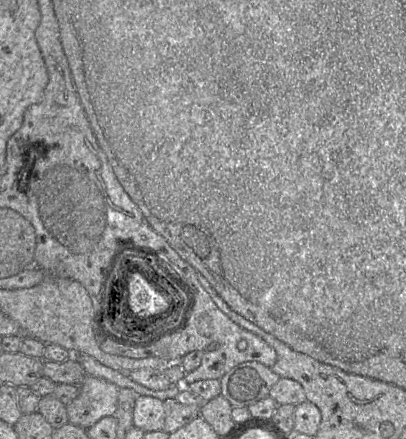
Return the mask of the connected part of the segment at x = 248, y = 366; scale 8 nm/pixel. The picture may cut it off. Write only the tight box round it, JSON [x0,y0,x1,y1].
[220,362,279,407]

